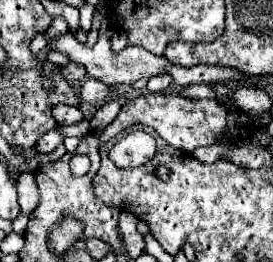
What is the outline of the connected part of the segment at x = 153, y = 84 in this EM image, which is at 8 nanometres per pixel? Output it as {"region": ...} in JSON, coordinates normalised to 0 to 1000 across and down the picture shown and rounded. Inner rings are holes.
{"region":[[[564,290],[542,305],[542,344],[549,351],[601,351],[623,328],[623,290]]]}

